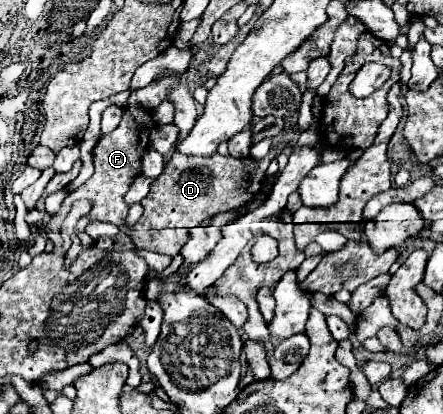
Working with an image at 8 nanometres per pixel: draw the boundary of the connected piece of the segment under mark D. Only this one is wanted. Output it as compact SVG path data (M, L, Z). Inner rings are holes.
M292 126L262 160L254 160L254 158L238 160L232 156L224 158L220 154L214 154L212 158L202 158L202 156L184 156L174 152L164 172L150 184L148 196L142 200L144 214L135 226L124 228L124 232L130 236L136 248L152 250L166 256L176 256L180 252L180 246L186 242L186 238L189 238L189 229L192 226L198 226L200 222L216 214L236 210L248 204L260 192L268 164L276 160L286 146L294 148L298 138L300 138L300 130Z

